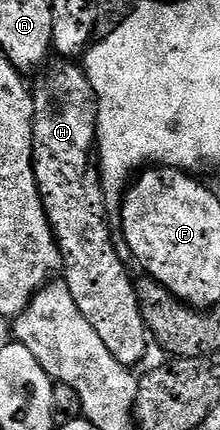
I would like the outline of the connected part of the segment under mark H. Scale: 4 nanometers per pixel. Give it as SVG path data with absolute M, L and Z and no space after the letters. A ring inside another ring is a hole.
M66 62L59 72L50 72L38 84L38 89L33 89L34 97L34 177L38 183L38 193L42 196L42 205L46 211L46 217L50 223L50 231L53 239L56 241L57 251L62 254L62 263L64 265L64 283L68 286L68 290L72 294L72 298L76 302L76 306L80 310L80 314L84 314L84 318L88 318L88 322L92 326L92 330L96 330L96 334L100 334L100 338L104 341L104 346L108 346L108 350L116 358L116 362L120 362L125 368L133 369L134 364L138 364L146 356L146 347L151 347L152 340L146 330L146 323L140 314L140 302L138 301L138 290L135 281L130 281L130 272L122 265L122 260L118 257L118 252L114 249L114 240L110 237L110 228L106 225L106 220L102 215L106 212L108 201L102 195L102 181L100 179L99 169L90 161L90 151L93 150L94 144L96 148L96 101L94 99L94 91L90 85L90 79L87 78L85 71L81 67L78 68L77 63Z

